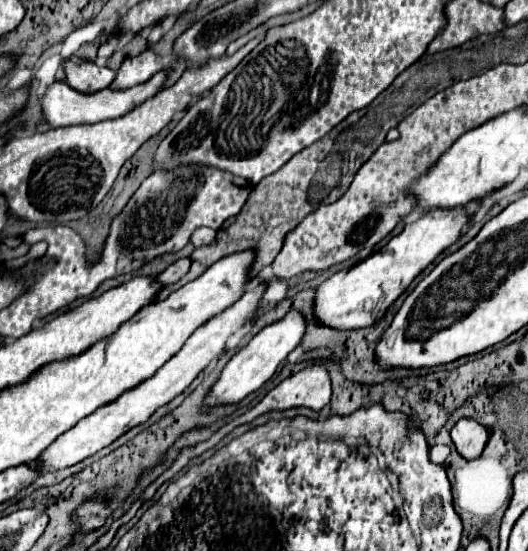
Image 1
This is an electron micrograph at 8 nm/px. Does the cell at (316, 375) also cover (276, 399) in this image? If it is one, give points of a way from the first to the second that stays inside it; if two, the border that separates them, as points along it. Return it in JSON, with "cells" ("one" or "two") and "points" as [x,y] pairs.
{"cells":"one","points":[[296,381]]}

